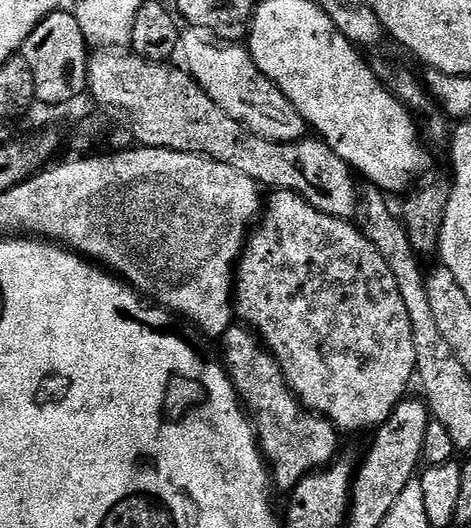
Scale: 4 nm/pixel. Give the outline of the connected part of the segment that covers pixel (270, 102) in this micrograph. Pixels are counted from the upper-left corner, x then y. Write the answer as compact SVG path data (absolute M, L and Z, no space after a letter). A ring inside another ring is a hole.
M188 30L180 37L179 55L184 56L182 64L188 75L193 76L210 99L222 107L226 114L230 114L232 118L243 124L247 131L268 141L278 142L301 140L307 135L308 127L305 120L298 114L294 104L278 90L276 84L270 82L258 70L258 66L254 66L254 58L249 54L247 47L236 42L213 42L199 30Z

